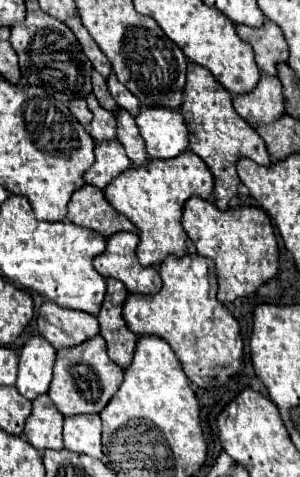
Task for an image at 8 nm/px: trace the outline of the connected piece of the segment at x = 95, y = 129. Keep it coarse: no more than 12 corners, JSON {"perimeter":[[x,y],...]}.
{"perimeter":[[94,94],[86,96],[92,112],[90,136],[116,138],[116,120]]}

